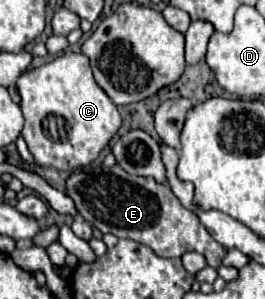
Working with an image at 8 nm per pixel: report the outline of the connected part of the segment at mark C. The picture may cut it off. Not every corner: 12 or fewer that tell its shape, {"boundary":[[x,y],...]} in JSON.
{"boundary":[[84,54],[26,70],[38,166],[88,166],[122,124]]}

